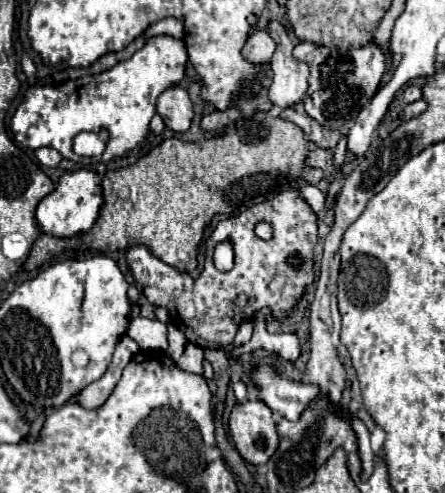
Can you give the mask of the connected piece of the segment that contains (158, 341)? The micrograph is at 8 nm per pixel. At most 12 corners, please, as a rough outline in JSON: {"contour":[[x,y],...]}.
{"contour":[[131,319],[127,335],[141,349],[167,349],[167,323]]}

